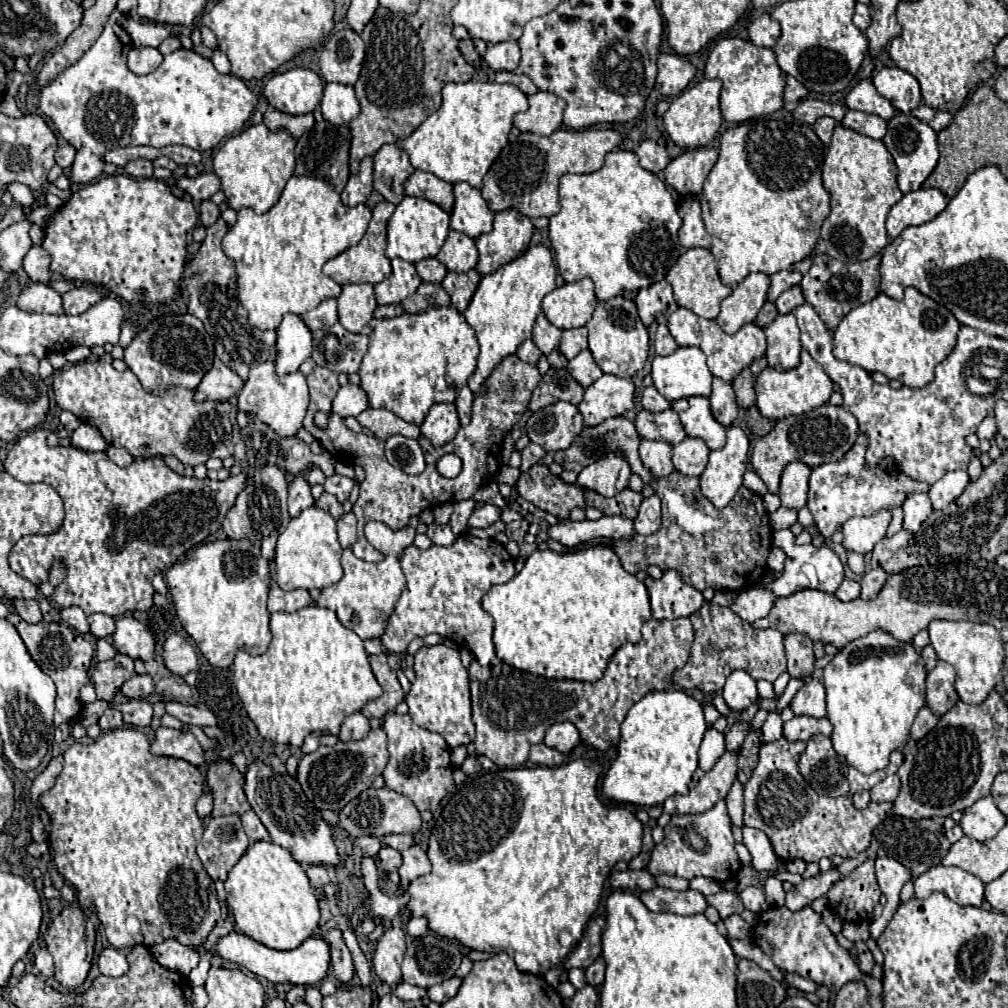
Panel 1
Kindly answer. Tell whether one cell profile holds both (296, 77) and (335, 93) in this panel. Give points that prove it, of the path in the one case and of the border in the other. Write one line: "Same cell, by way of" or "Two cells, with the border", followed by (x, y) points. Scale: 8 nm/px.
Two cells, with the border (320, 107), (320, 103), (323, 99), (325, 89), (324, 83)

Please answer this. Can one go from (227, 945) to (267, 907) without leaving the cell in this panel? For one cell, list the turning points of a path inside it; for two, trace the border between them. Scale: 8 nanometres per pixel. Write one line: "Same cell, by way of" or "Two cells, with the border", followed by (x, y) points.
Two cells, with the border (234, 931), (246, 934), (249, 938), (264, 944), (267, 948), (282, 951), (294, 950), (307, 938), (315, 936)

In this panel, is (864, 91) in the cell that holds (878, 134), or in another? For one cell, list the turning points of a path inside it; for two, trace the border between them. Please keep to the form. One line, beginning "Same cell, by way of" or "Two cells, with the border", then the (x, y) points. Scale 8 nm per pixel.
Two cells, with the border (848, 110), (858, 110), (859, 112), (866, 112), (867, 114), (876, 114), (877, 116), (883, 118), (883, 120), (888, 121)

